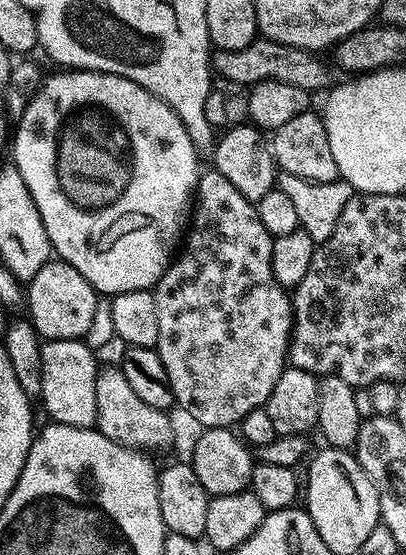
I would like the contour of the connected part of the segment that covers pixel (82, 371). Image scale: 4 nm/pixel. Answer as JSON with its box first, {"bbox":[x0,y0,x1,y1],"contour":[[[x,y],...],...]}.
{"bbox":[40,340,98,428],"contour":[[[47,340],[40,347],[41,401],[43,409],[50,415],[51,421],[57,424],[73,425],[75,428],[89,428],[96,421],[96,403],[94,386],[98,363],[94,360],[93,349],[79,340]]]}

